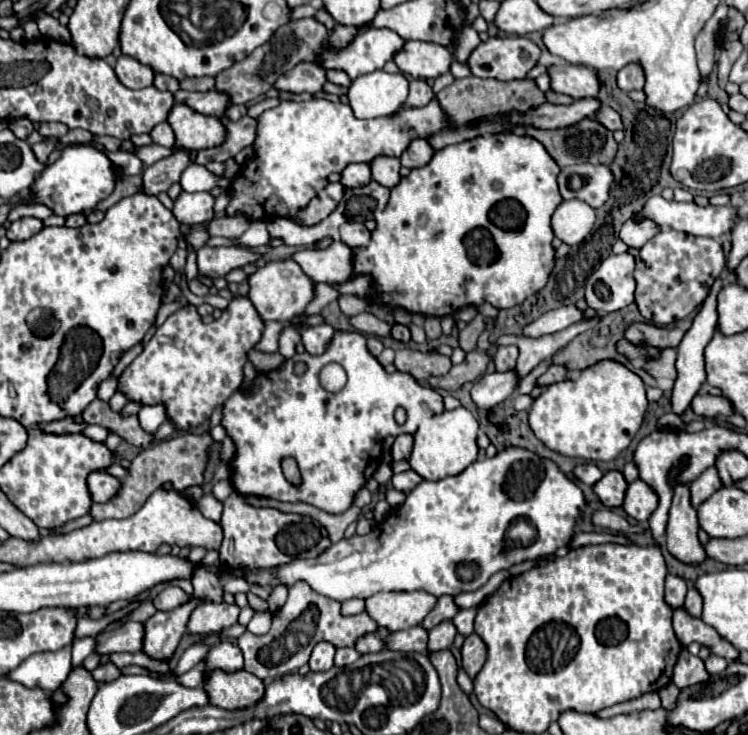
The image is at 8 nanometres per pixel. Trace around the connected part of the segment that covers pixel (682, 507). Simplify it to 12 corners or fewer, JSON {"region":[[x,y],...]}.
{"region":[[674,485],[666,537],[686,565],[708,557],[688,485]]}

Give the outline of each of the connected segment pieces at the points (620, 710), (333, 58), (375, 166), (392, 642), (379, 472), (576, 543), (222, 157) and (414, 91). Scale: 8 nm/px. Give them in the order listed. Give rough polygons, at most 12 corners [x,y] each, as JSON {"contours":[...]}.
{"contours":[[[657,692],[600,710],[594,715],[610,718],[661,707]],[[366,29],[346,49],[316,51],[324,69],[356,79],[382,69],[406,39]],[[376,157],[372,179],[388,189],[400,183],[400,161]],[[420,625],[390,633],[390,651],[426,651],[428,631]],[[382,463],[374,479],[378,485],[388,485],[392,479],[392,469],[388,463]],[[576,533],[568,547],[598,545],[610,541],[628,543],[622,535]],[[244,115],[226,125],[224,145],[198,151],[194,163],[226,161],[252,147],[256,119]],[[422,79],[410,81],[410,107],[424,107],[434,93]]]}

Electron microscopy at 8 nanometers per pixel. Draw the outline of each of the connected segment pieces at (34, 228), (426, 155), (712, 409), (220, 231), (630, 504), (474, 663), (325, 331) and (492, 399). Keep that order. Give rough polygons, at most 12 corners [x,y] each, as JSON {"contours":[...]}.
{"contours":[[[22,217],[8,225],[10,241],[26,241],[36,235],[42,221]],[[416,139],[402,153],[408,169],[424,167],[434,157],[426,139]],[[696,395],[690,409],[700,417],[724,419],[732,413],[726,397]],[[220,217],[208,227],[210,235],[240,237],[248,229],[244,217]],[[642,479],[628,485],[622,509],[638,523],[658,507]],[[476,633],[466,637],[464,671],[474,679],[486,661],[486,645]],[[328,323],[302,331],[310,355],[324,353],[334,329]],[[516,371],[482,375],[472,403],[492,409],[518,387]]]}

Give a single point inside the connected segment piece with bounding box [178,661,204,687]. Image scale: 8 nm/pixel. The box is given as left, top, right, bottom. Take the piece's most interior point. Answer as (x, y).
(193, 678)

